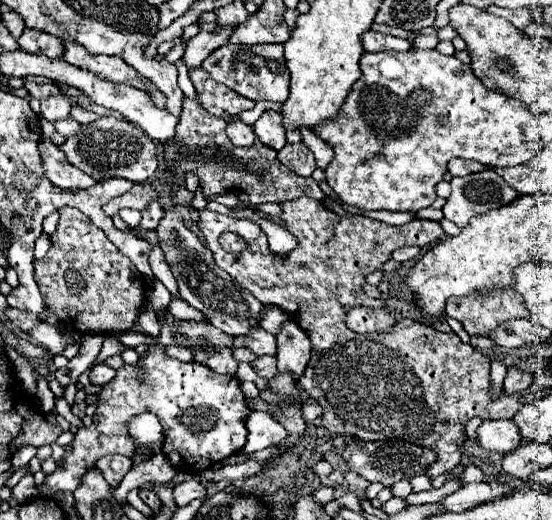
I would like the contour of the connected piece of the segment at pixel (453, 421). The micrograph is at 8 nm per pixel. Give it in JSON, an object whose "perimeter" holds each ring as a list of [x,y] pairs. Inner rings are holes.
{"perimeter":[[[299,197],[297,201],[285,201],[285,203],[281,203],[281,215],[279,215],[279,219],[283,221],[283,227],[285,227],[289,233],[293,233],[293,235],[297,237],[297,241],[299,241],[297,247],[295,247],[291,253],[285,253],[285,255],[277,255],[277,253],[273,253],[273,251],[269,249],[269,245],[267,245],[267,235],[265,235],[265,233],[261,231],[261,227],[259,227],[257,223],[253,223],[253,221],[233,219],[233,217],[229,217],[229,215],[219,215],[219,213],[211,213],[211,211],[203,209],[203,211],[199,211],[197,227],[199,227],[201,235],[205,237],[205,245],[213,251],[215,263],[217,263],[223,271],[227,271],[241,287],[245,287],[247,291],[251,291],[261,303],[265,303],[265,305],[275,305],[275,307],[283,309],[283,311],[309,335],[309,339],[311,339],[311,343],[313,343],[311,361],[309,361],[305,373],[299,377],[299,383],[301,383],[303,391],[307,391],[307,393],[323,407],[321,423],[323,423],[323,427],[325,427],[333,437],[337,437],[337,435],[351,435],[351,437],[357,437],[357,439],[361,439],[361,441],[401,439],[401,441],[411,441],[411,443],[417,443],[417,445],[427,445],[427,447],[431,447],[431,449],[437,453],[437,461],[429,467],[427,473],[429,473],[429,477],[437,477],[437,475],[443,475],[443,473],[451,471],[451,469],[459,463],[461,453],[463,453],[461,445],[463,445],[463,441],[465,441],[465,425],[467,425],[467,421],[469,421],[471,417],[483,417],[483,419],[513,419],[513,417],[515,417],[515,413],[517,413],[517,411],[521,409],[521,405],[523,405],[523,403],[521,403],[521,395],[505,395],[505,393],[503,393],[497,401],[493,401],[493,399],[489,397],[489,359],[487,359],[485,355],[481,355],[475,347],[461,343],[455,333],[441,333],[441,331],[435,331],[435,329],[429,327],[429,325],[423,325],[423,323],[411,321],[411,319],[397,321],[397,325],[393,325],[393,329],[389,329],[389,333],[371,333],[371,335],[369,335],[369,333],[367,333],[367,335],[365,335],[365,333],[353,333],[353,331],[345,325],[345,315],[347,315],[347,311],[349,311],[351,307],[355,307],[355,305],[383,307],[383,301],[381,301],[381,299],[369,299],[369,297],[361,291],[361,285],[365,283],[363,277],[365,277],[367,273],[371,273],[371,271],[377,271],[377,269],[391,257],[391,253],[393,253],[395,249],[399,249],[399,247],[405,247],[405,245],[423,247],[423,245],[431,245],[431,243],[443,239],[445,231],[443,231],[443,227],[441,227],[437,221],[423,221],[423,219],[417,219],[417,217],[415,217],[413,221],[409,221],[409,223],[405,223],[405,225],[401,225],[401,227],[393,227],[393,225],[387,225],[387,223],[381,223],[381,221],[375,221],[375,219],[369,219],[369,217],[357,215],[357,213],[355,213],[355,215],[353,215],[353,213],[337,215],[337,213],[325,209],[325,205],[323,205],[321,201],[313,201],[311,197]],[[223,231],[233,231],[233,233],[241,235],[241,237],[249,243],[249,249],[247,249],[245,253],[241,253],[241,257],[235,257],[235,255],[223,251],[221,247],[217,247],[219,233],[223,233]]]}

